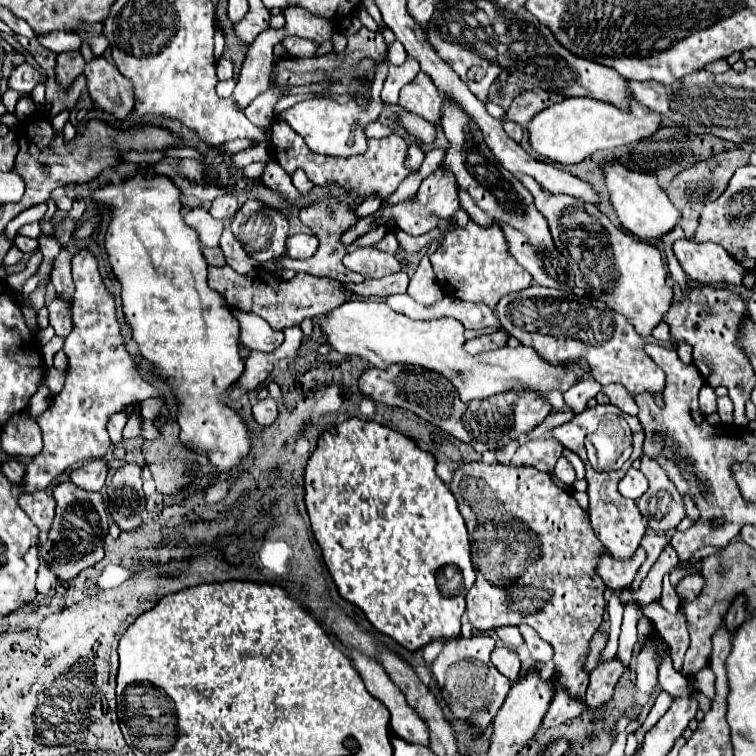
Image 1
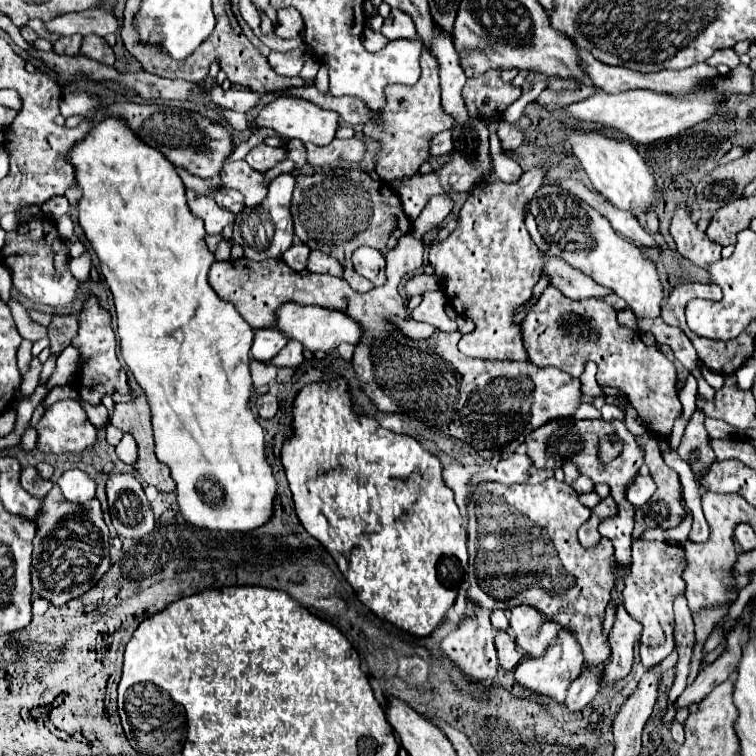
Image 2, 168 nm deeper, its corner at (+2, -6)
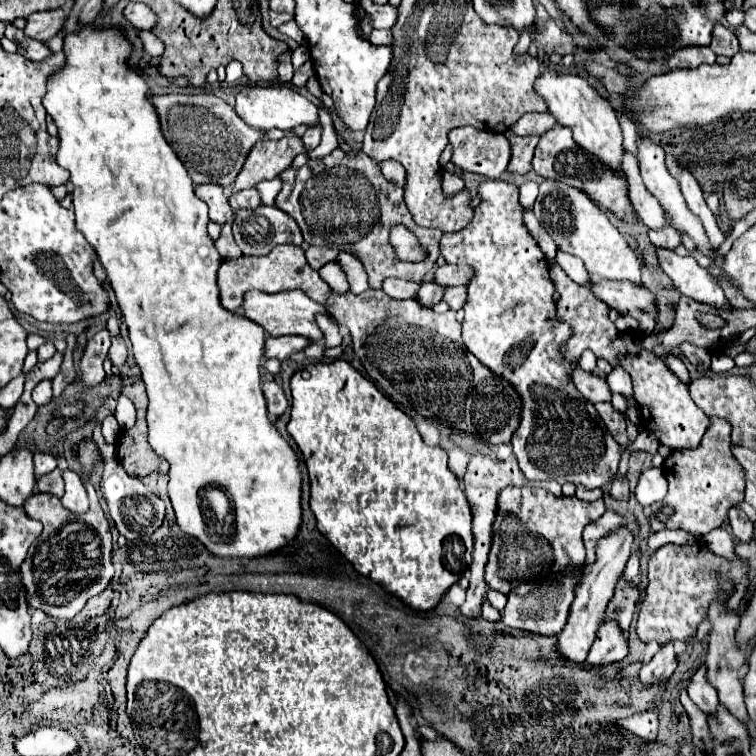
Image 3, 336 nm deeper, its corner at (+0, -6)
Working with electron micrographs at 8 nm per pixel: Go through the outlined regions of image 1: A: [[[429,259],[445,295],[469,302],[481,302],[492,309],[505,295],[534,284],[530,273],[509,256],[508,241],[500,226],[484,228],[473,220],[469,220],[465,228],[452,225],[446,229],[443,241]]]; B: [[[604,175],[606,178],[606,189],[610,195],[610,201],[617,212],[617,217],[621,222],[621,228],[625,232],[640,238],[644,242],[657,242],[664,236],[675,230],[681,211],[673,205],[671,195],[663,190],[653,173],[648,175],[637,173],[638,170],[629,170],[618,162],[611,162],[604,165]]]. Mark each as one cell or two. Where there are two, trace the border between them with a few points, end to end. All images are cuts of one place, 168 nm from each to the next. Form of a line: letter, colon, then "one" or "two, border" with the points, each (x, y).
A: one
B: one

